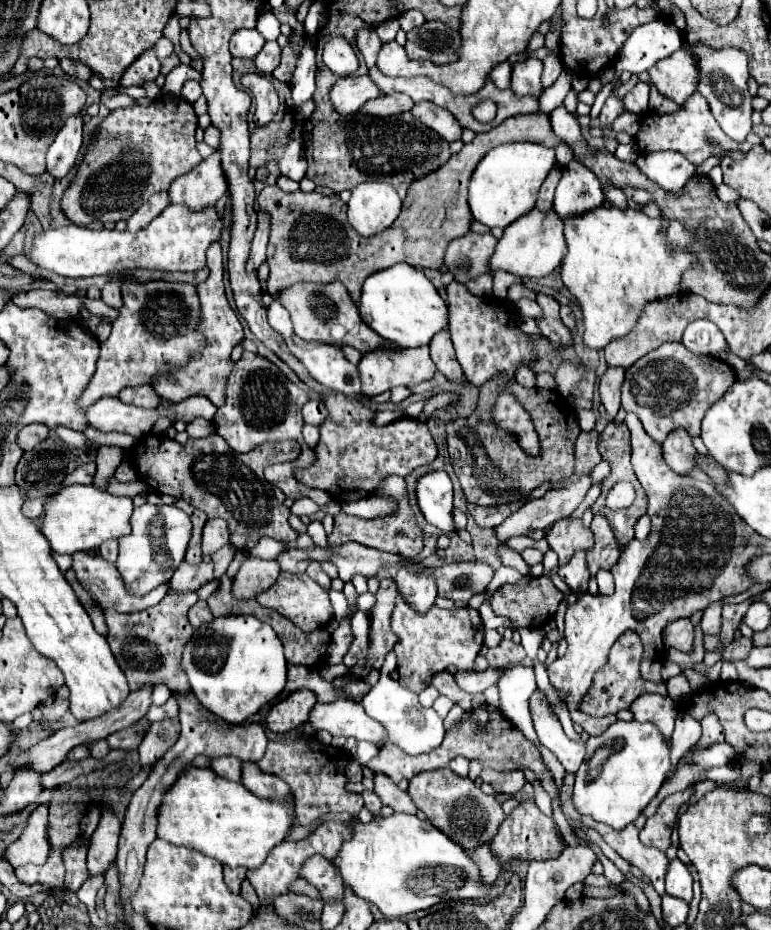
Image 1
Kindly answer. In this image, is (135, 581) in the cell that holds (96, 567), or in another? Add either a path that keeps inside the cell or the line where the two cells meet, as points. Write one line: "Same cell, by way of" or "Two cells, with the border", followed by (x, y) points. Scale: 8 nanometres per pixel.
Two cells, with the border (115, 564), (126, 583), (126, 588), (136, 596), (150, 593), (150, 590), (162, 585), (162, 582), (170, 581)

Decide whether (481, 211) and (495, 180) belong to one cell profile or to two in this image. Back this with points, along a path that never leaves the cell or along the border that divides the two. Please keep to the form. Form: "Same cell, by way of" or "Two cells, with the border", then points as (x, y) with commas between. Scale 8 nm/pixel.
Same cell, by way of (489, 196)

